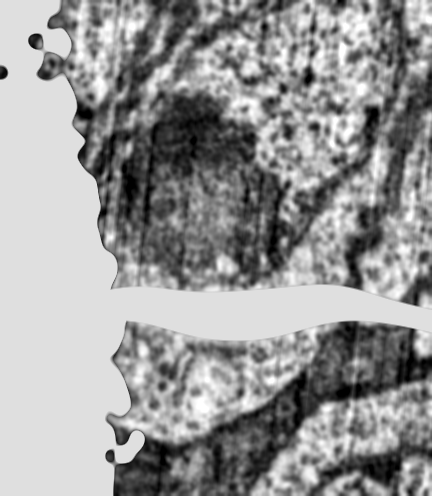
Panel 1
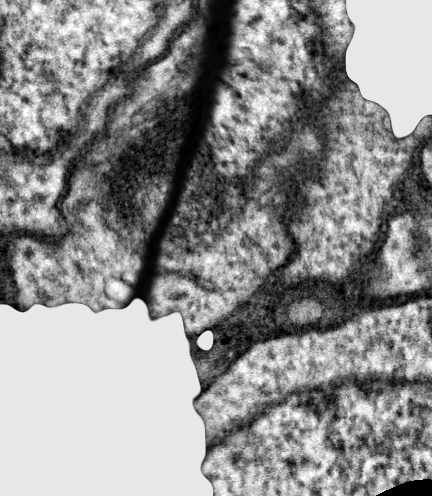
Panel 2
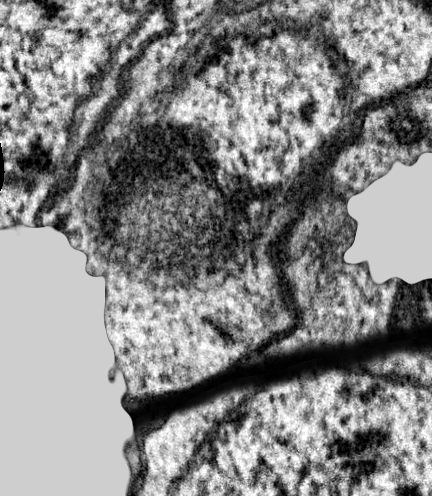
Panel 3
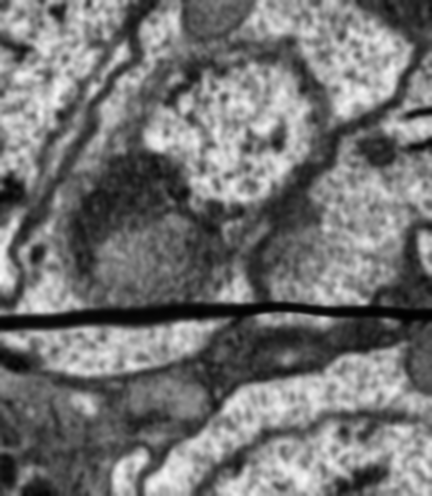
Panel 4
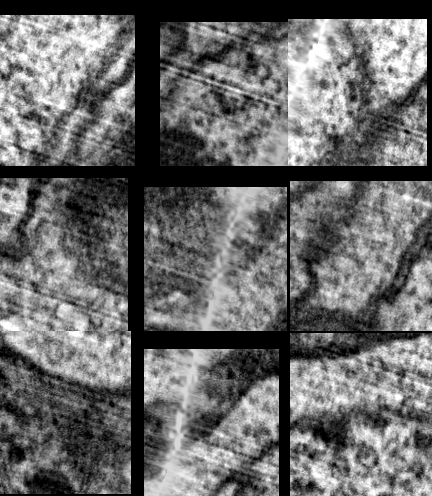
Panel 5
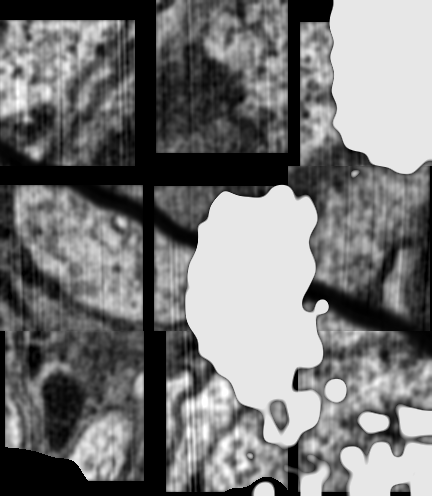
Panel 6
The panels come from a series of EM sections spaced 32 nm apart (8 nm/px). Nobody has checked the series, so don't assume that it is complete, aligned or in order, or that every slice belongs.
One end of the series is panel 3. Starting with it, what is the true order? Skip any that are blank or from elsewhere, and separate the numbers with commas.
3, 4, 6, 2, 5, 1

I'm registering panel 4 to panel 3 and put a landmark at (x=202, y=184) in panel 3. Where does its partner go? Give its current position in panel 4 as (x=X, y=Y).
(x=176, y=213)

